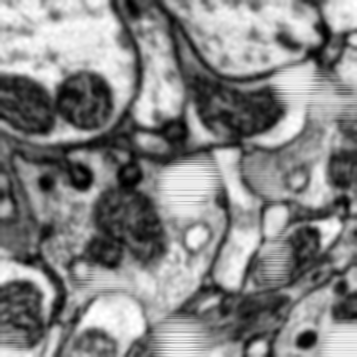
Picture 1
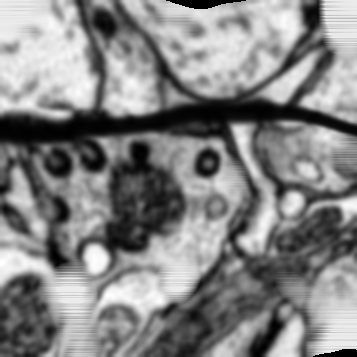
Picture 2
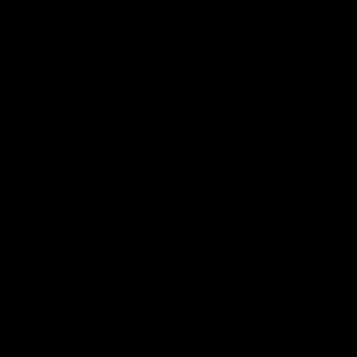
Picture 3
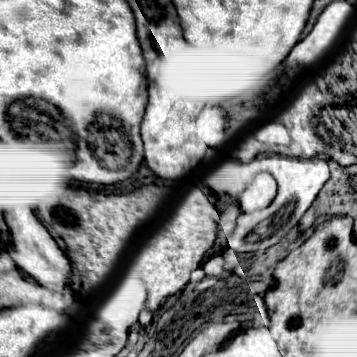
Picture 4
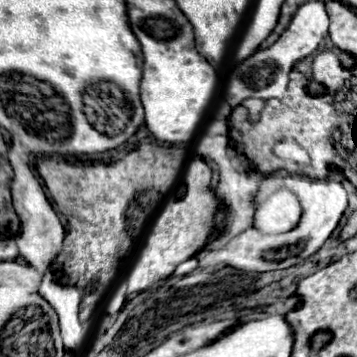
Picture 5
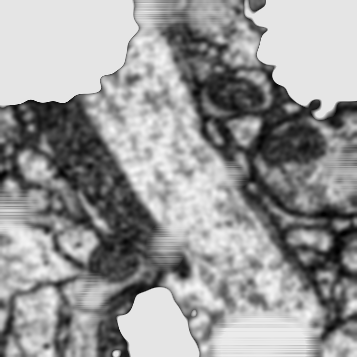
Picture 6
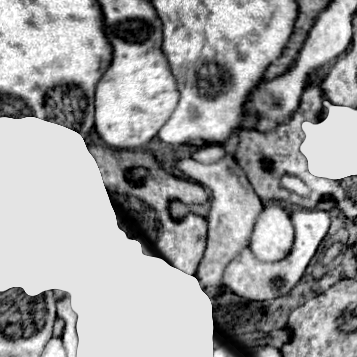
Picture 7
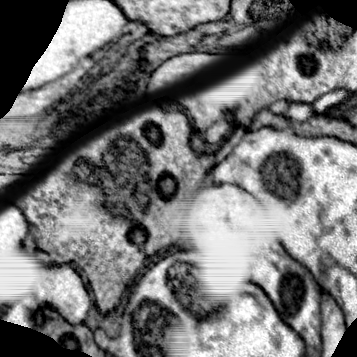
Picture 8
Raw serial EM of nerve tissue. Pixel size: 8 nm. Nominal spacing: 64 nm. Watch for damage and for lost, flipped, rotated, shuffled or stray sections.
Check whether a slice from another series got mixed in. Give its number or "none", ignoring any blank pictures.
6

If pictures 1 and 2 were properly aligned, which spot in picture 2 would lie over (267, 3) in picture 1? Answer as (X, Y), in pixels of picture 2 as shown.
(257, 13)

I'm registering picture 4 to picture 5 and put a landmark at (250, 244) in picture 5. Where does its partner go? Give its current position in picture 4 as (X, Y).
(239, 226)

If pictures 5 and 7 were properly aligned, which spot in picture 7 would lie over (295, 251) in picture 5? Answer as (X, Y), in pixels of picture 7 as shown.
(283, 280)

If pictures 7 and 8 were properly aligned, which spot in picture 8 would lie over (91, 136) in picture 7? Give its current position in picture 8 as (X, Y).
(184, 244)

